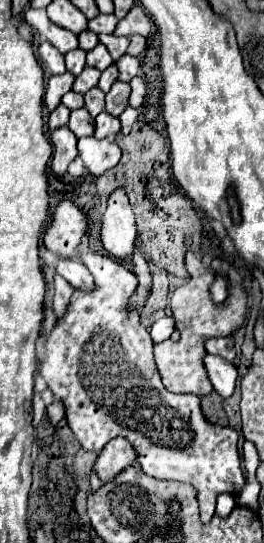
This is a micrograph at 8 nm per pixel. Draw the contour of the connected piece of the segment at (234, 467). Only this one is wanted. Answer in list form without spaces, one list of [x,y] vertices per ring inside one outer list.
[[[85,253],[81,259],[95,277],[95,289],[93,293],[73,293],[69,313],[57,321],[47,337],[47,361],[41,365],[41,375],[55,399],[63,403],[67,423],[83,449],[99,453],[115,435],[127,439],[145,473],[157,479],[193,485],[199,491],[201,521],[209,521],[215,513],[217,495],[235,495],[245,483],[237,451],[237,433],[231,427],[211,425],[201,413],[197,395],[175,395],[163,387],[153,359],[153,341],[139,321],[137,305],[131,305],[131,297],[137,293],[137,277],[109,255]]]

